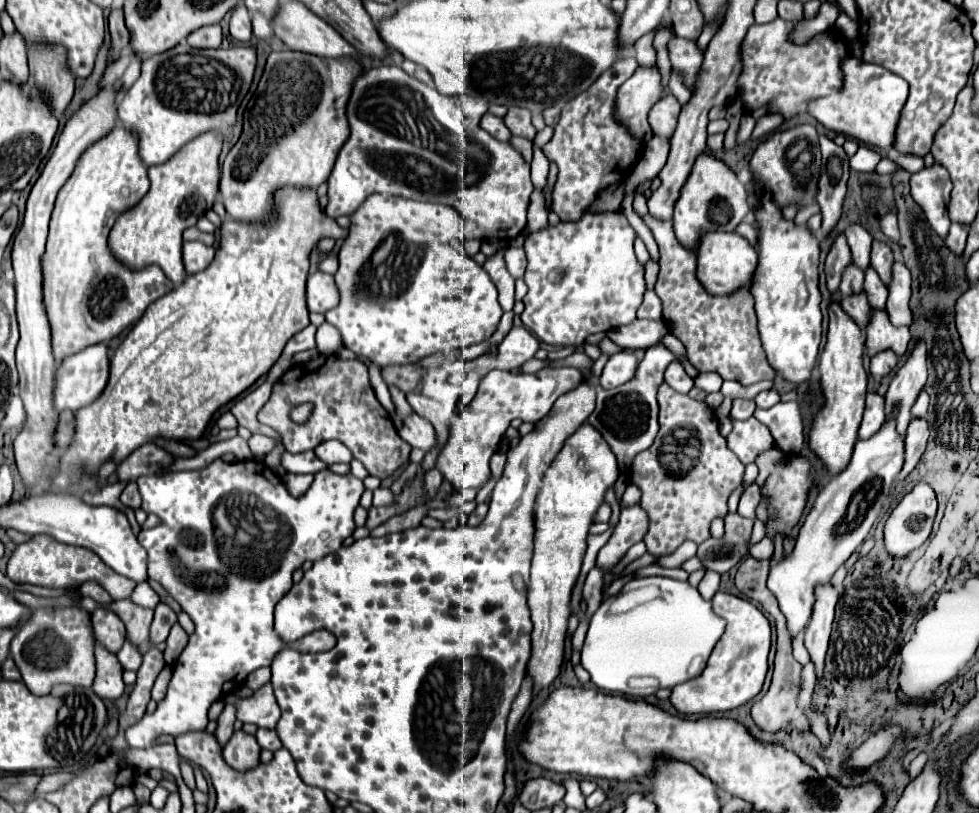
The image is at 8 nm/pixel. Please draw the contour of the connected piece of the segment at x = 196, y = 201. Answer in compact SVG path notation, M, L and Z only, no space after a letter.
M207 132L197 136L183 146L175 154L175 158L165 164L149 168L151 188L139 202L139 206L131 208L115 222L109 234L109 250L111 254L129 270L143 270L151 264L157 264L173 284L181 284L185 280L185 268L181 260L181 234L185 228L195 226L197 220L211 208L217 188L219 188L219 152L221 138L215 132Z

